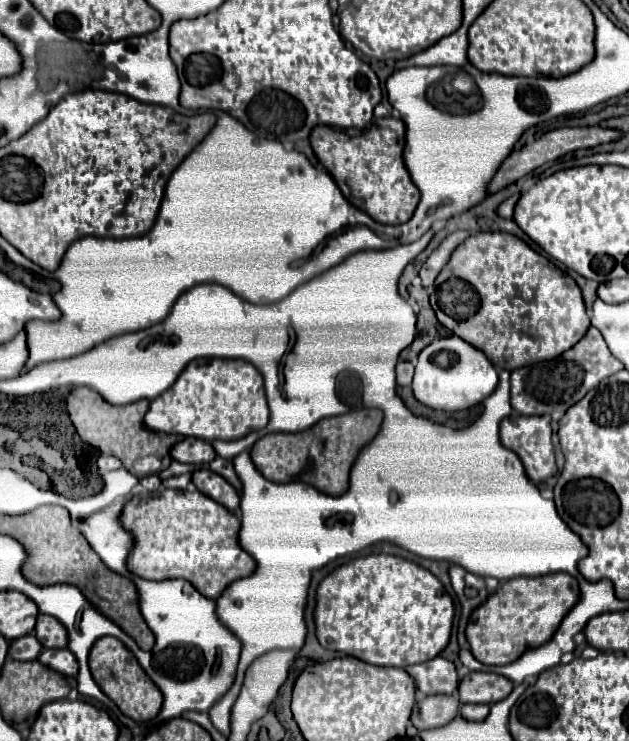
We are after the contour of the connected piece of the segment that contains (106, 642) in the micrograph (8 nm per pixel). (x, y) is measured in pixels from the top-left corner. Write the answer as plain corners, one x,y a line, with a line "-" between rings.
103,636
95,642
95,646
89,652
89,668
99,684
99,688
117,704
117,708
129,716
135,722
153,720
163,704
163,694
159,688
151,682
151,678
141,670
139,662
133,658
133,654
125,648
125,644
113,636

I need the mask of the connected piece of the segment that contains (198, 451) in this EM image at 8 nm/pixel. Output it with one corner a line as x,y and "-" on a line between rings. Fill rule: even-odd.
183,438
171,448
171,456
183,464
207,464
215,458
215,450
205,440

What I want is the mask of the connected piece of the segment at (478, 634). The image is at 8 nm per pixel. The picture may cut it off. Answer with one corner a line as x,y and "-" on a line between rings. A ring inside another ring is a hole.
565,572
535,578
513,578
501,582
499,588
469,616
465,636
473,656
489,666
511,664
525,650
549,642
561,620
577,604
577,600
577,580

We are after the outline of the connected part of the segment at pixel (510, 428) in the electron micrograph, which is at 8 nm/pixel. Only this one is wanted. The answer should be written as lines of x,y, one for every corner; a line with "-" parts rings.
511,414
501,420
499,424
501,430
501,444
509,450
513,450
527,472
527,478
533,484
539,484
541,480
553,476
557,472
555,466
555,454
553,454
553,444
551,444
551,418
549,416
521,416
521,414

